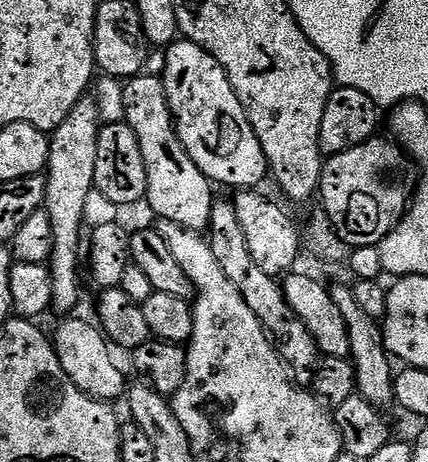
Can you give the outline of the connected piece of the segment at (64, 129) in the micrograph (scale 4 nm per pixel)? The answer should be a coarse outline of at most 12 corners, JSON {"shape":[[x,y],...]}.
{"shape":[[95,96],[50,135],[43,209],[53,223],[56,311],[79,302],[85,200],[95,190]]}

